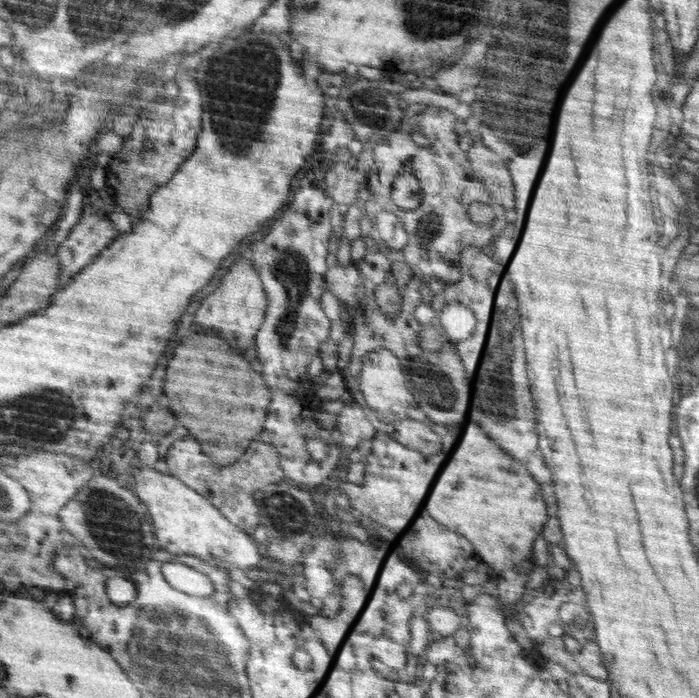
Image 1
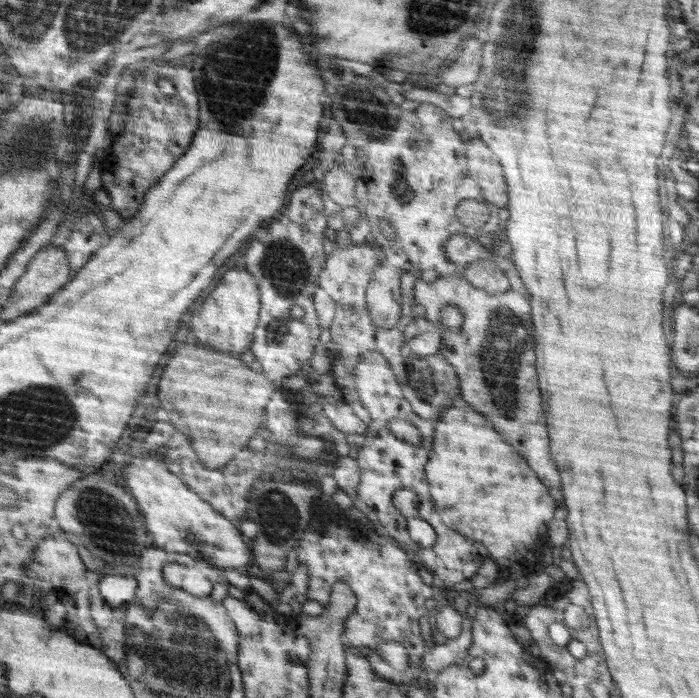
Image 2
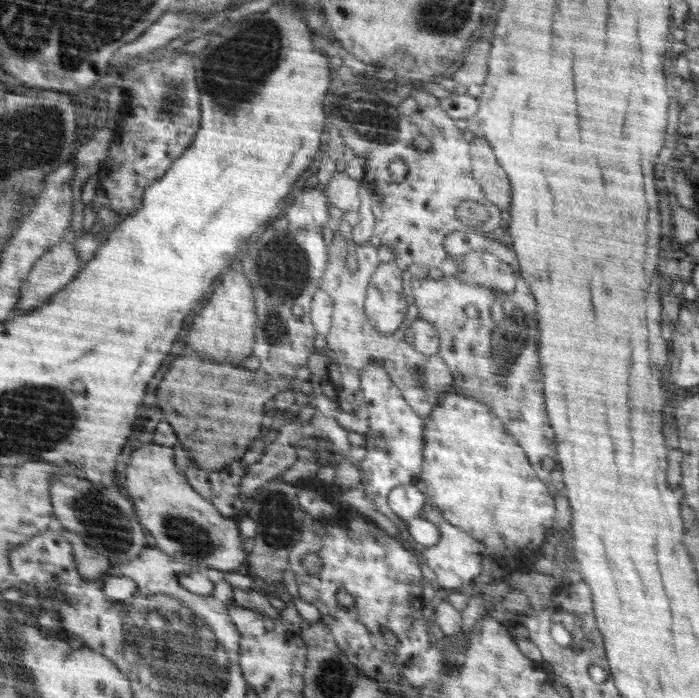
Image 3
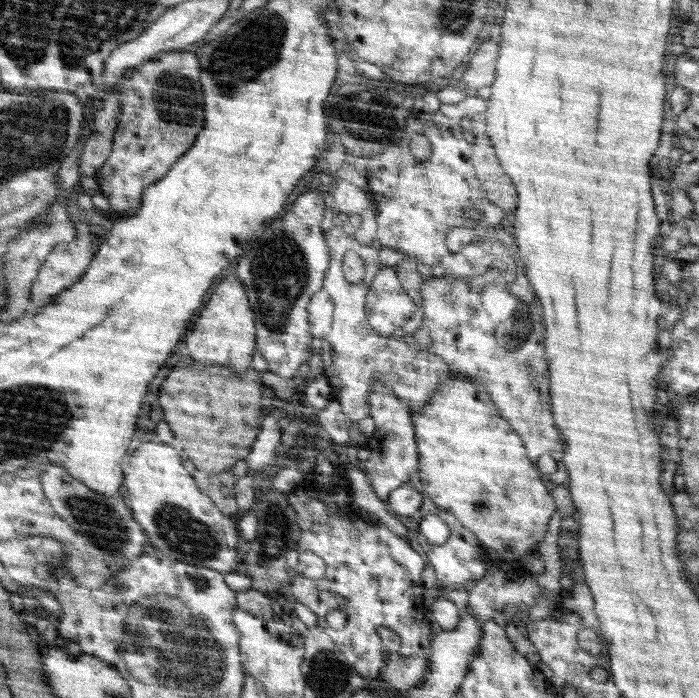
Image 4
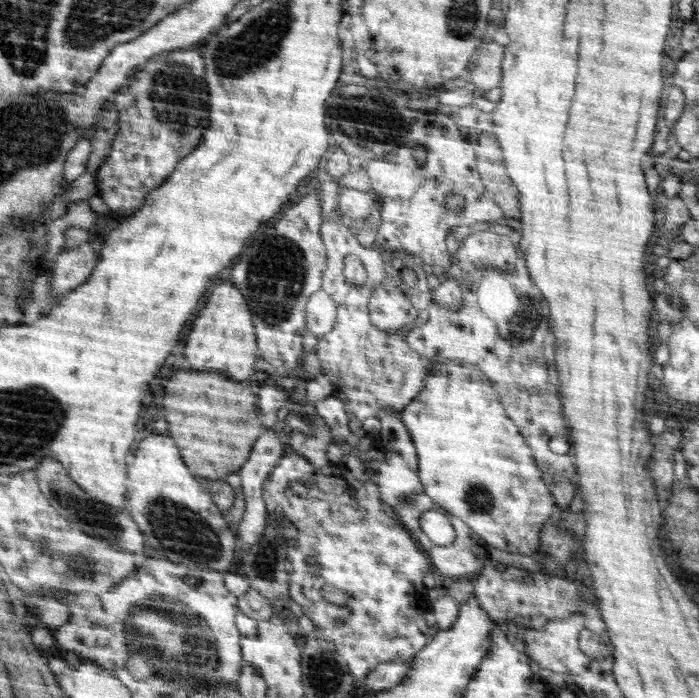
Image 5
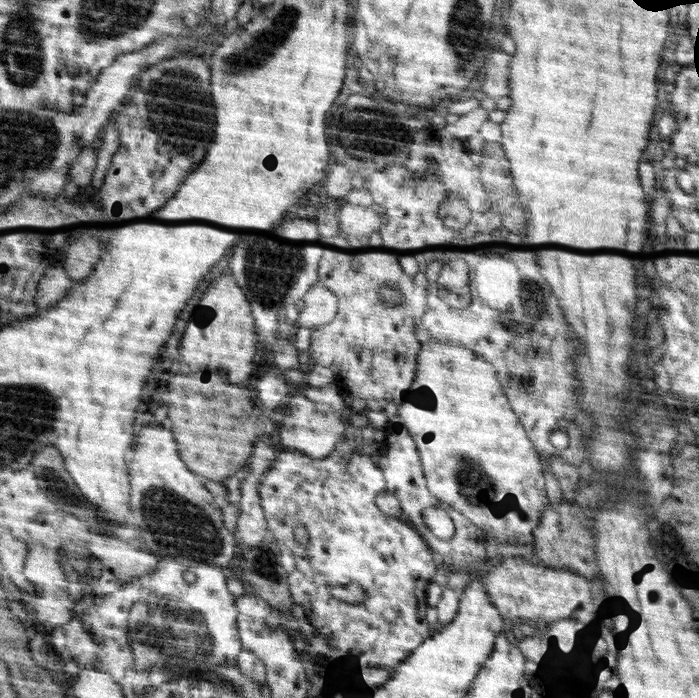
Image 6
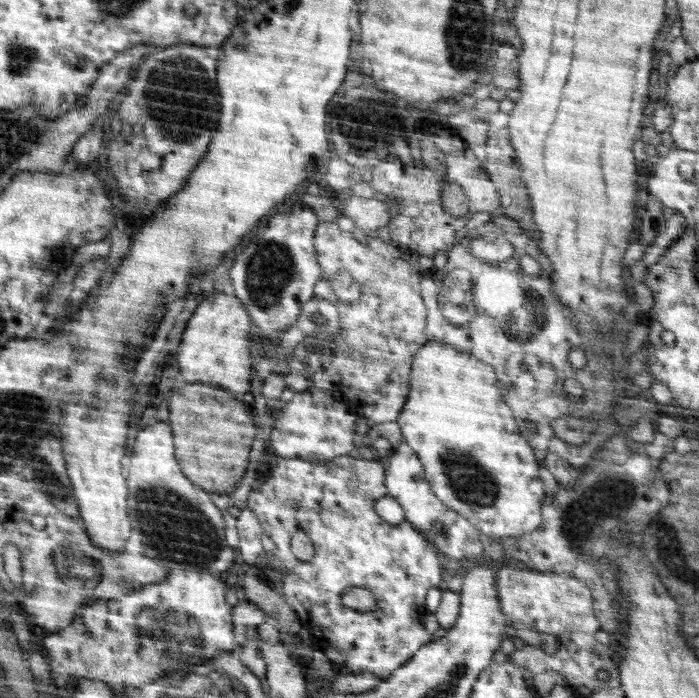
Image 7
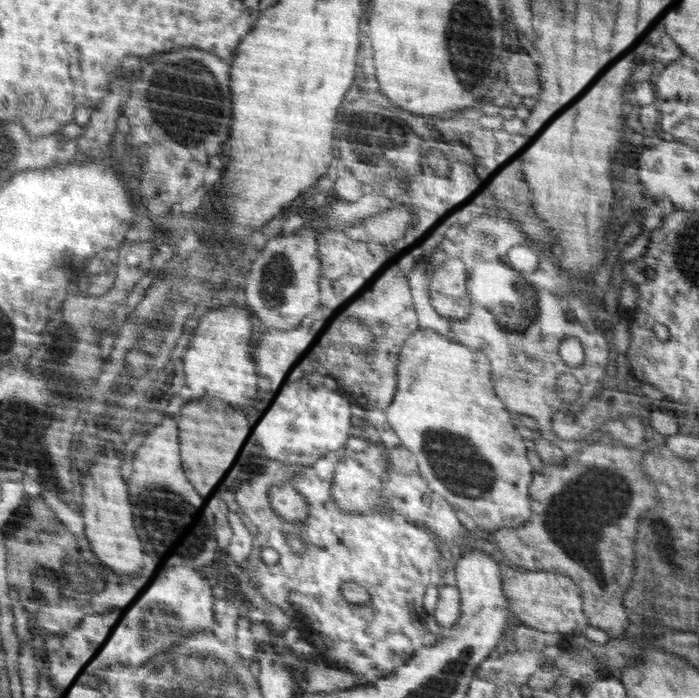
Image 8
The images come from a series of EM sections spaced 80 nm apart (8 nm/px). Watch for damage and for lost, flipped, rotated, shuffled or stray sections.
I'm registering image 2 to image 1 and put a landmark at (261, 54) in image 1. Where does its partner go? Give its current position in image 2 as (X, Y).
(257, 52)

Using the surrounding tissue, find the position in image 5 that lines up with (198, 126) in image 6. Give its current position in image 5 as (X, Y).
(198, 114)

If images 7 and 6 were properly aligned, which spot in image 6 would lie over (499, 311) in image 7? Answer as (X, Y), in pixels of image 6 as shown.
(499, 300)

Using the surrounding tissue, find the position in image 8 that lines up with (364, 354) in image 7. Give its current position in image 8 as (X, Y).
(354, 345)

